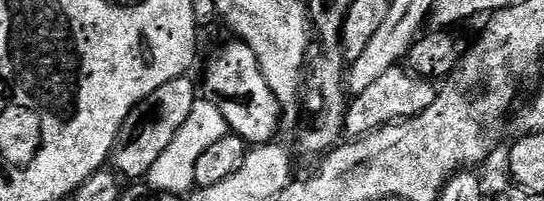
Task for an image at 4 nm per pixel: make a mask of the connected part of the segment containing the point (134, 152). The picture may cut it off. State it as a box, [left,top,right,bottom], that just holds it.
[108,76,196,179]

